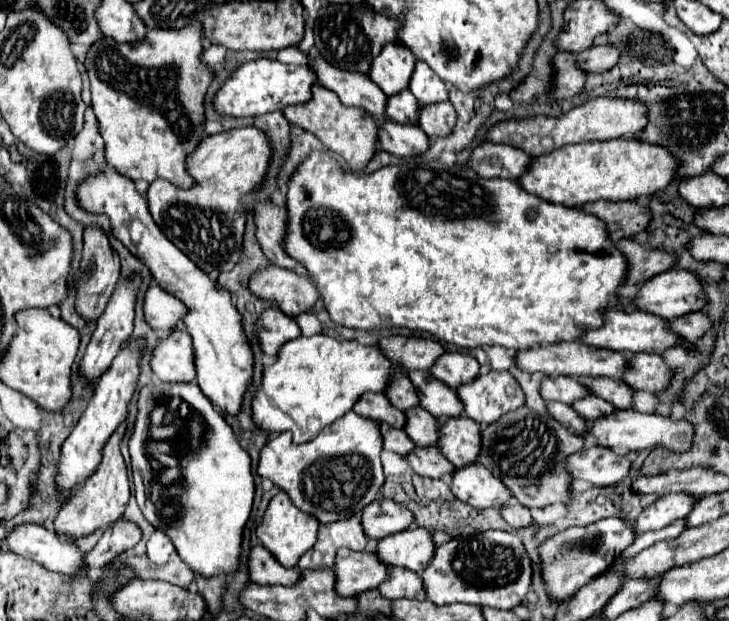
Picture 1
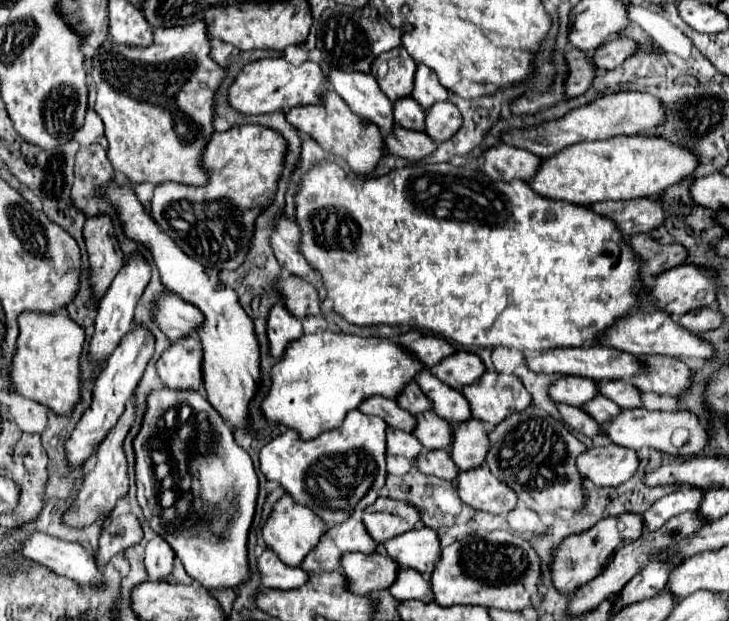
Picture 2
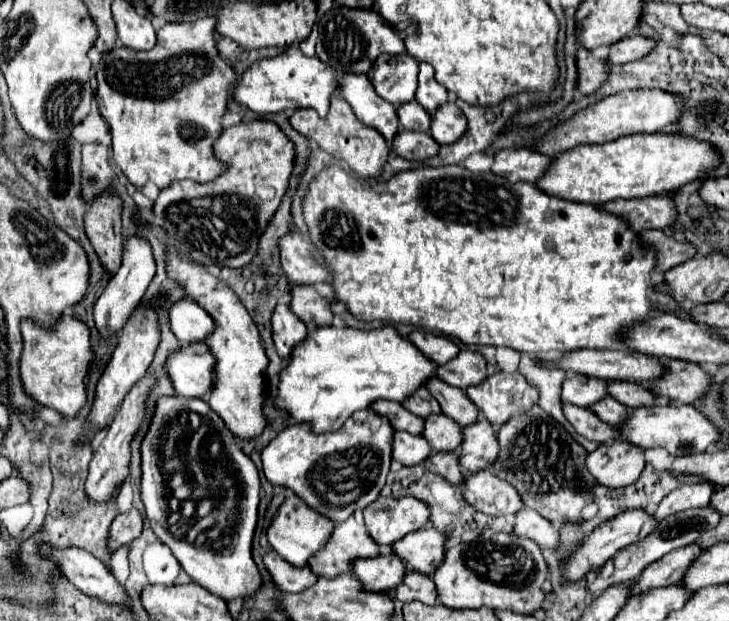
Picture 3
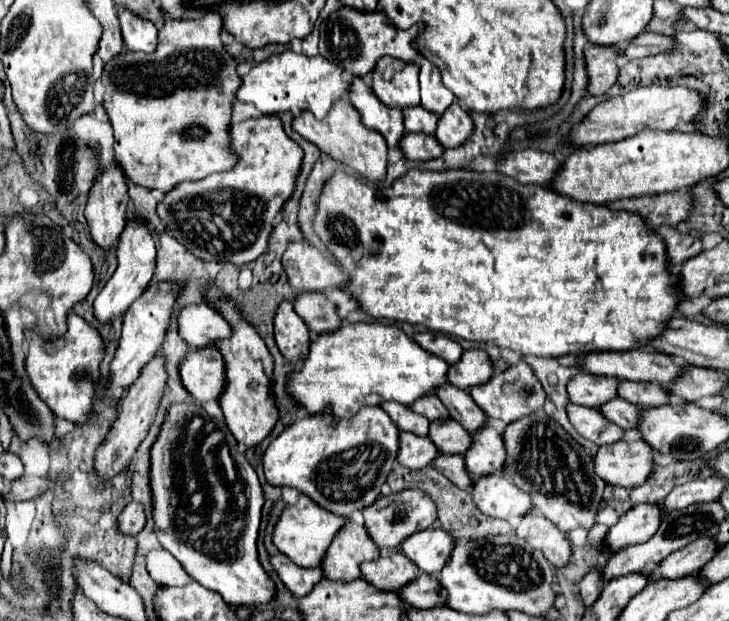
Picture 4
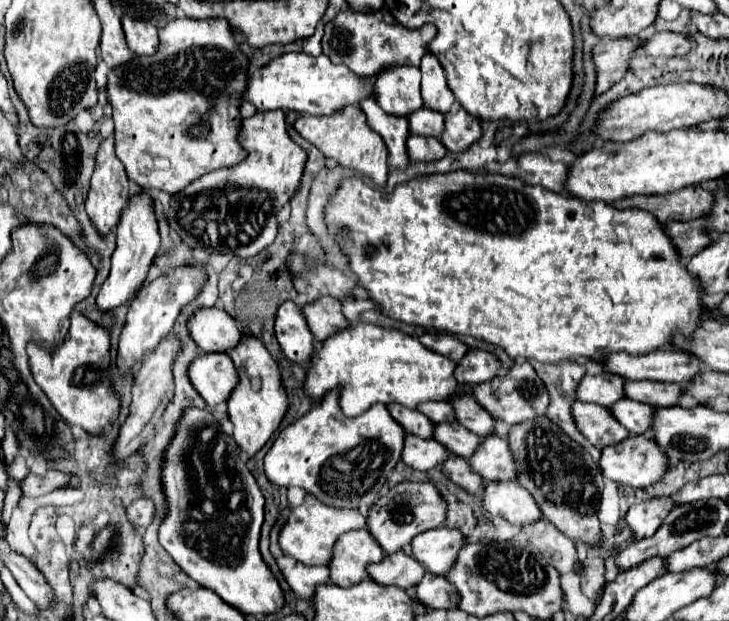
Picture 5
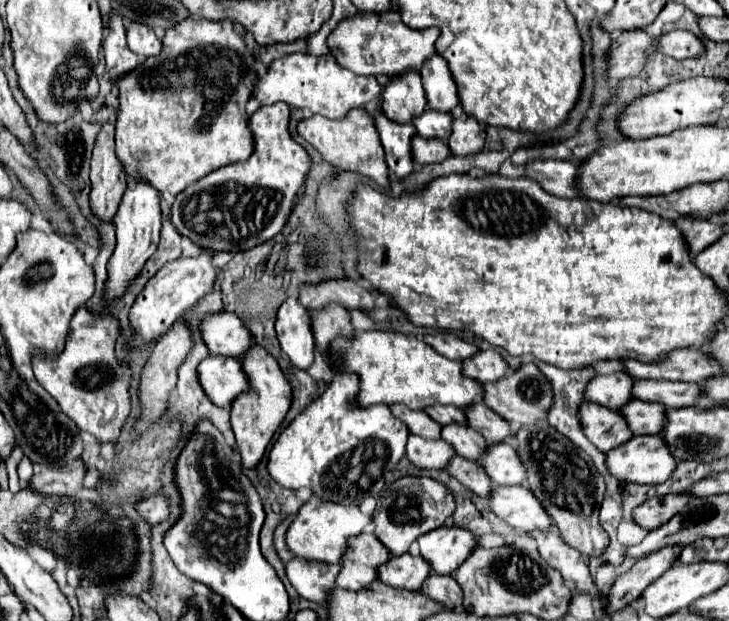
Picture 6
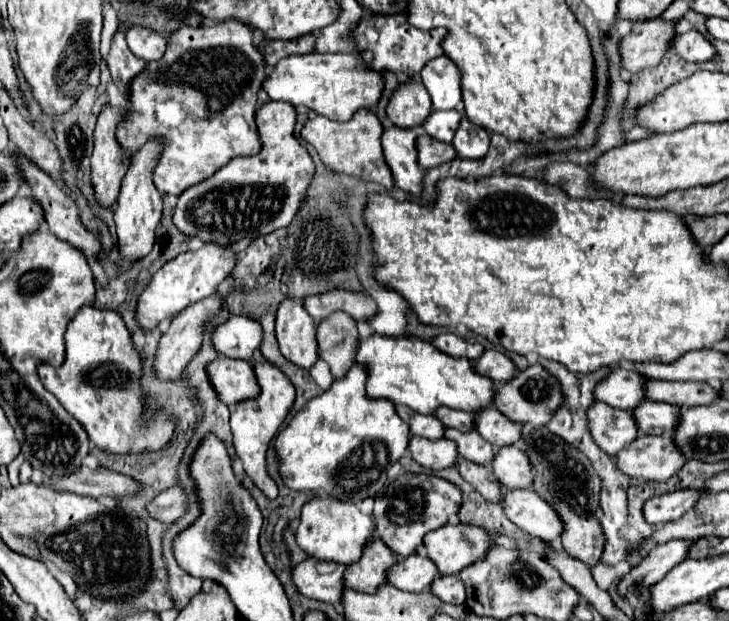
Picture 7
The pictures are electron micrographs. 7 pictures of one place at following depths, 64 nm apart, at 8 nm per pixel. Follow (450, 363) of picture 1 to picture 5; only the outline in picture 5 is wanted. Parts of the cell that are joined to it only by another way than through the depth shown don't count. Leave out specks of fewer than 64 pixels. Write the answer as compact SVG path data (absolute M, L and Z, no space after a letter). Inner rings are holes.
M470 350L458 364L458 370L454 376L462 384L482 384L496 376L502 362L496 358L496 354L488 350Z

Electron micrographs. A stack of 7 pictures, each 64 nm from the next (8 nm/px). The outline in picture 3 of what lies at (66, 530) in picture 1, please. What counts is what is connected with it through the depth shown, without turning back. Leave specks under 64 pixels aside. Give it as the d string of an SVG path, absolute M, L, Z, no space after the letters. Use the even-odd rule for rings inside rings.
M146 374L144 378L140 378L136 382L136 386L126 394L114 422L108 426L104 440L98 444L98 448L94 450L94 458L90 462L90 474L86 480L86 494L88 498L96 500L96 502L104 502L112 496L114 488L118 484L122 484L128 476L128 464L130 464L130 444L134 440L134 436L138 434L142 422L146 420L146 402L150 396L150 390L156 386L156 378L152 374Z

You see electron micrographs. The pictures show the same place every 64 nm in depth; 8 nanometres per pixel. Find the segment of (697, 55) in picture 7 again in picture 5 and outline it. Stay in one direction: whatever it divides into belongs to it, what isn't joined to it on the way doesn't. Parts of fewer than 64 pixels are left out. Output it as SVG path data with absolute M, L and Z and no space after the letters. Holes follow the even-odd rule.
M656 32L652 38L642 40L642 48L652 56L684 56L692 48L690 36L676 32Z

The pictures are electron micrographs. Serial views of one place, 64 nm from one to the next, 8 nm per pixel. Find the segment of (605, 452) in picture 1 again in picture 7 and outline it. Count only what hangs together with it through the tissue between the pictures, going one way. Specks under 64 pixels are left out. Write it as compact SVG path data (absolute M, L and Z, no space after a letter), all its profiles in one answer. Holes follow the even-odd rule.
M640 436L616 456L616 466L624 474L652 482L666 482L684 464L686 458L676 446L674 436Z

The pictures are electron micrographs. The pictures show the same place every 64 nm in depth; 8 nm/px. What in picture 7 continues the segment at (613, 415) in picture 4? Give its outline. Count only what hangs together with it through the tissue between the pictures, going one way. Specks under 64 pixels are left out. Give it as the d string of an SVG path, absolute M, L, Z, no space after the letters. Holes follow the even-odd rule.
M642 402L632 412L640 434L674 434L680 422L680 408L666 402Z

